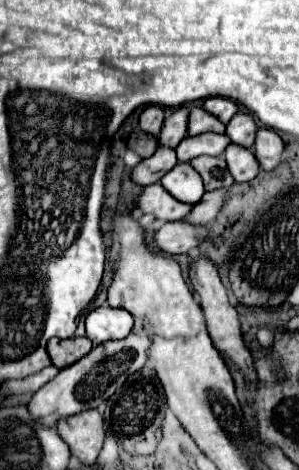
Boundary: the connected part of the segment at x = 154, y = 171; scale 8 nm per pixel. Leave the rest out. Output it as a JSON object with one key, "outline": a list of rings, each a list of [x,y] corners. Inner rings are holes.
{"outline":[[[159,146],[157,152],[155,152],[151,158],[141,160],[141,162],[133,168],[131,180],[133,180],[135,184],[139,184],[139,186],[155,184],[155,182],[159,182],[159,178],[161,178],[163,174],[167,174],[175,164],[177,164],[175,150],[169,150],[169,148]]]}

